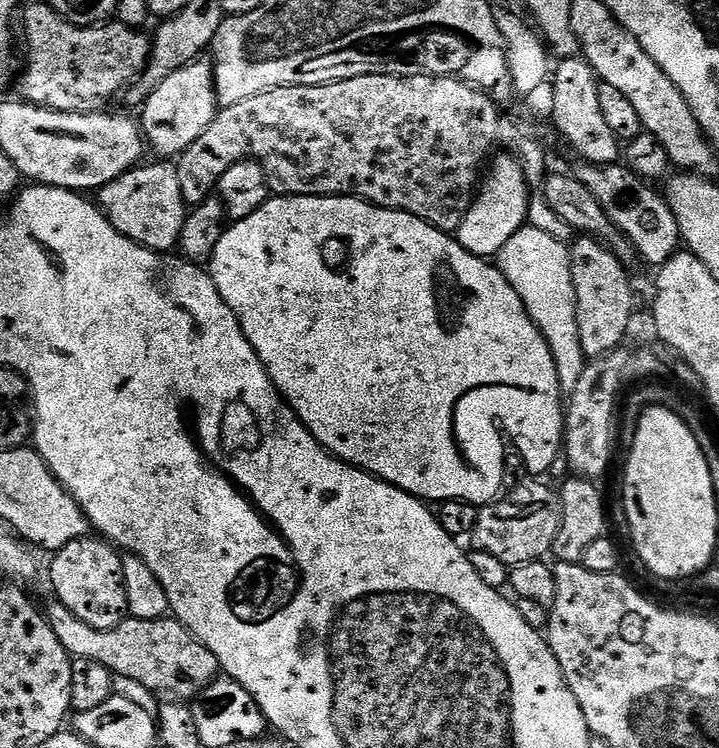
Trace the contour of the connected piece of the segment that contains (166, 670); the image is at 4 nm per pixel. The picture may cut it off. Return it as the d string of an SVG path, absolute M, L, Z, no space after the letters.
M58 599L51 601L52 605L46 608L48 625L54 630L54 638L62 642L62 646L73 658L90 658L90 662L102 662L106 670L110 670L113 676L122 678L134 678L134 682L142 682L146 690L155 692L164 698L171 698L177 702L188 702L200 695L200 691L207 684L217 679L221 671L220 663L210 654L210 650L201 640L192 635L190 629L175 618L161 618L159 620L134 620L125 618L121 624L110 630L94 630L78 618L78 614L70 614L66 606Z

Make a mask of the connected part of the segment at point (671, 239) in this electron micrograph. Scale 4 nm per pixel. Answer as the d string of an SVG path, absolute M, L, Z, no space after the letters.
M577 163L574 175L602 206L602 210L610 218L610 222L620 231L635 250L637 257L648 264L659 266L676 255L681 247L678 218L674 218L674 210L670 210L667 200L659 191L656 192L651 183L634 175L623 163L585 164Z

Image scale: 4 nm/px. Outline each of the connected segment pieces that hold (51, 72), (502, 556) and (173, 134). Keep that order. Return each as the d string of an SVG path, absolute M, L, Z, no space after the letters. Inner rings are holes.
M40 2L40 4L32 4L29 6L28 9L26 8L27 7L23 9L23 12L25 11L24 12L24 48L26 51L28 51L28 69L25 70L24 77L22 77L23 72L22 72L22 75L19 77L18 88L20 84L21 94L19 93L19 95L23 97L23 99L27 101L27 103L29 104L36 104L39 106L39 108L49 108L50 110L58 110L59 112L99 112L101 110L107 109L109 107L108 103L110 103L111 100L114 99L115 96L118 95L120 91L121 91L120 92L120 95L121 95L121 93L123 93L125 89L127 89L129 85L131 85L133 81L135 81L137 77L139 77L141 73L143 73L144 69L147 67L148 53L150 51L150 40L149 40L149 37L146 38L143 36L145 33L141 31L141 29L139 28L131 28L130 26L126 26L125 24L121 24L119 22L105 22L102 24L92 24L88 28L79 28L79 26L77 26L76 24L71 24L68 20L61 20L60 16L46 2Z
M528 478L525 484L516 484L512 489L505 491L503 495L492 501L491 504L483 505L476 519L474 530L470 533L472 548L478 552L494 554L498 562L509 566L544 560L549 555L554 546L554 534L558 534L560 525L560 497L555 491L552 492L544 484L539 484L539 479Z
M201 58L199 60L191 60L186 66L174 70L174 74L162 78L162 82L158 82L158 86L151 92L139 109L140 129L144 132L147 147L151 151L153 148L160 155L157 157L179 157L180 153L185 152L190 145L198 142L198 138L202 138L206 126L210 126L210 122L214 122L218 105L216 102L216 79L212 73L212 66L213 61L211 59Z

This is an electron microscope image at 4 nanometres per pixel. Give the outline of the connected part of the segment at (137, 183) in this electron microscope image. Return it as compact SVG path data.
M145 163L131 168L126 174L114 178L114 182L105 188L99 189L98 207L118 234L138 242L143 248L168 254L179 245L182 226L190 208L182 198L182 186L178 186L175 163L156 163L160 164Z

